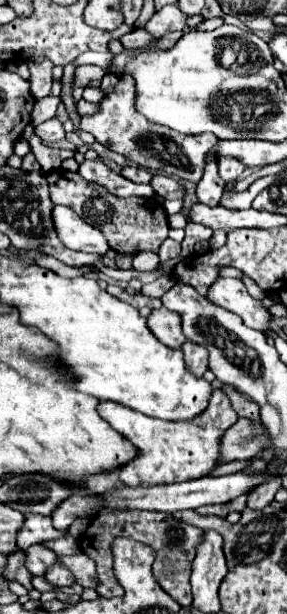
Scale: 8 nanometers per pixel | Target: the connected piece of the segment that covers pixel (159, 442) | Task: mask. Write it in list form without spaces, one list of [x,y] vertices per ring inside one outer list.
[[[221,389],[213,391],[207,411],[203,411],[203,415],[197,415],[195,419],[189,419],[189,421],[171,423],[171,421],[151,419],[139,411],[131,411],[129,407],[123,407],[111,401],[101,401],[97,411],[115,431],[119,431],[125,439],[129,439],[135,445],[137,457],[125,463],[123,467],[117,467],[115,471],[85,475],[83,485],[91,493],[105,493],[111,489],[137,487],[137,485],[151,487],[151,485],[205,477],[213,467],[217,467],[221,435],[237,421],[237,413],[231,409],[231,403]]]

